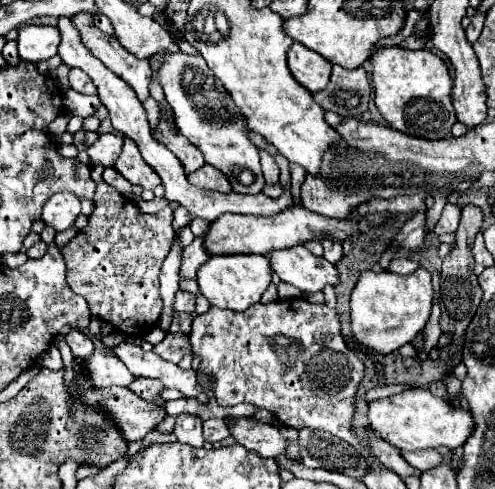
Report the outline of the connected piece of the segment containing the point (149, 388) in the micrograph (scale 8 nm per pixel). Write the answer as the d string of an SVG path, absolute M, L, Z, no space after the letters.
M136 378L136 382L132 382L130 390L146 400L154 400L158 404L164 404L160 400L160 390L162 390L162 382L156 382L156 380L148 380L148 378Z

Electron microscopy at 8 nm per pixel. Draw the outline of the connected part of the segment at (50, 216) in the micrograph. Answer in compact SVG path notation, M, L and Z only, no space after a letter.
M58 192L44 204L42 220L56 232L64 232L74 226L78 214L80 214L80 200L70 192Z

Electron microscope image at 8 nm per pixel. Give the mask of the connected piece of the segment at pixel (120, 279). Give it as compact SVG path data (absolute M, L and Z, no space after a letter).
M92 166L92 180L96 182L94 212L86 228L62 246L66 260L66 280L72 292L86 298L92 316L106 320L114 330L130 336L144 336L156 326L162 300L158 294L158 274L166 260L172 240L172 208L154 214L142 214L134 202L126 200L116 188L104 182L104 168Z

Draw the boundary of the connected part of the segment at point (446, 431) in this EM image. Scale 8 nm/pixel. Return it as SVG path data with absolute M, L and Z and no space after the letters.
M408 388L400 394L368 402L370 428L388 444L400 450L426 450L436 446L448 446L458 450L470 436L474 422L468 410L454 410L444 398L432 396L426 388Z

